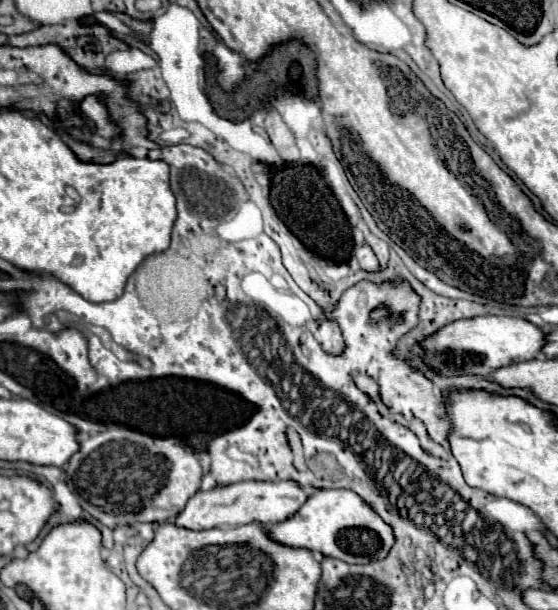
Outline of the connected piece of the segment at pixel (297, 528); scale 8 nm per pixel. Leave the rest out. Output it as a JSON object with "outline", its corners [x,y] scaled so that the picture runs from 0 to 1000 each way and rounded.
{"outline":[[[568,803],[547,820],[529,846],[489,859],[478,869],[478,879],[496,892],[575,905],[579,911],[597,911],[625,925],[686,918],[704,895],[701,866],[636,807],[625,803]]]}

